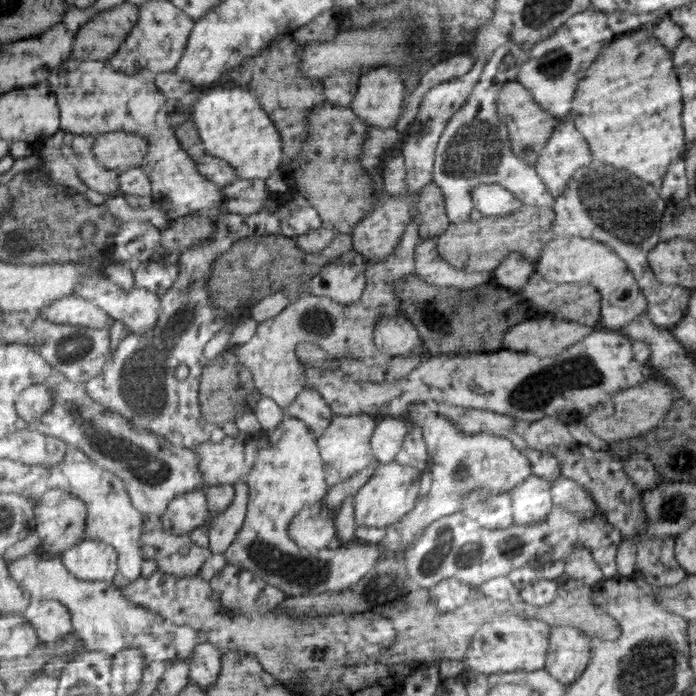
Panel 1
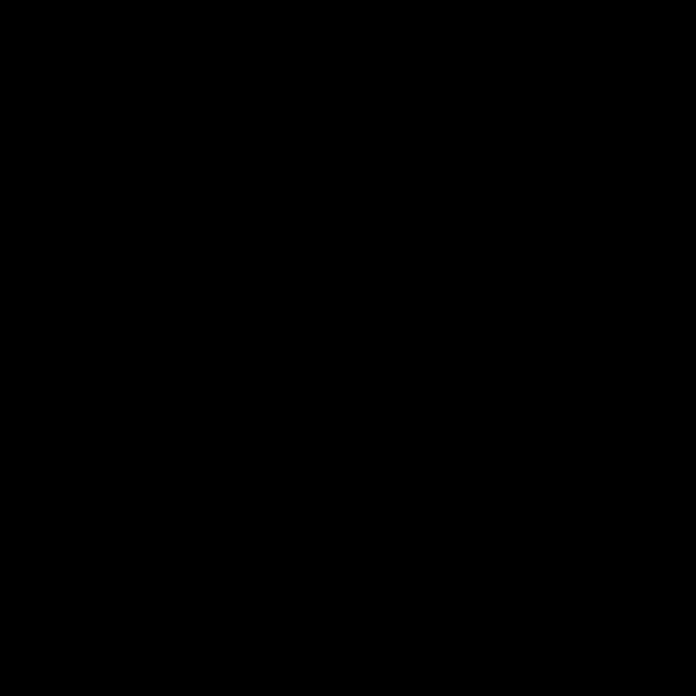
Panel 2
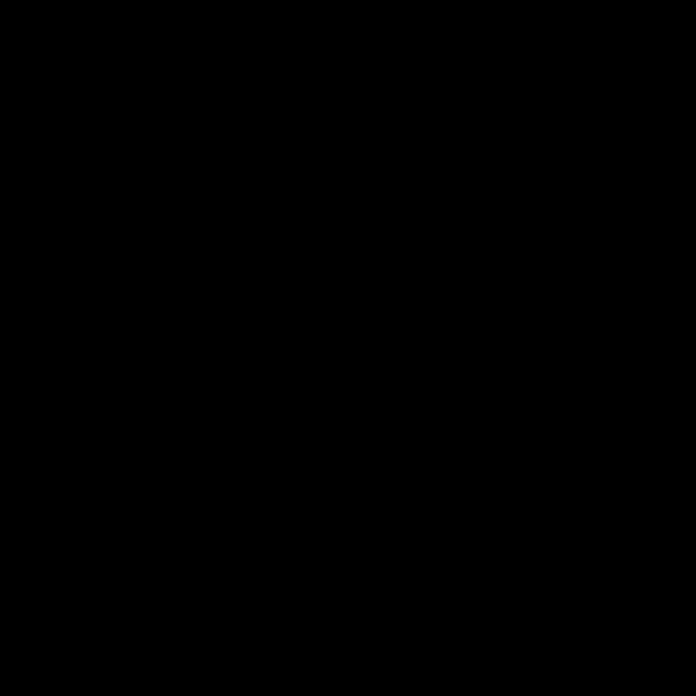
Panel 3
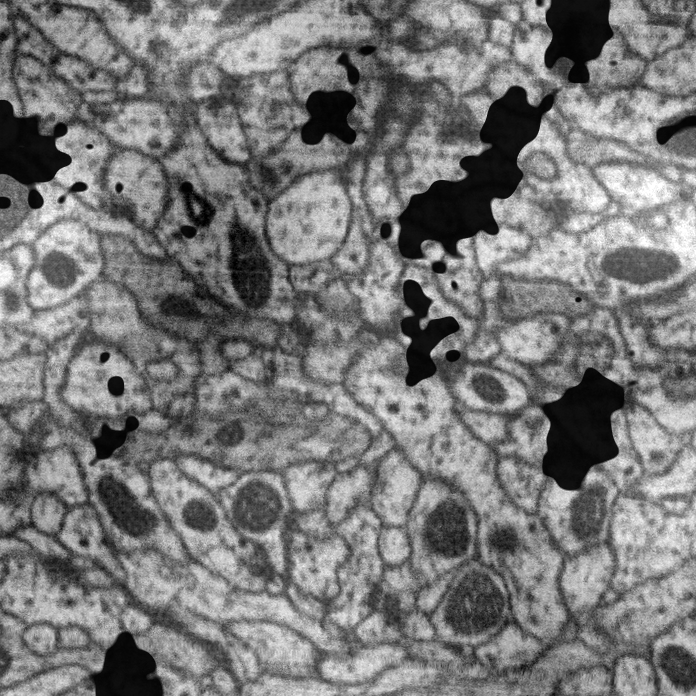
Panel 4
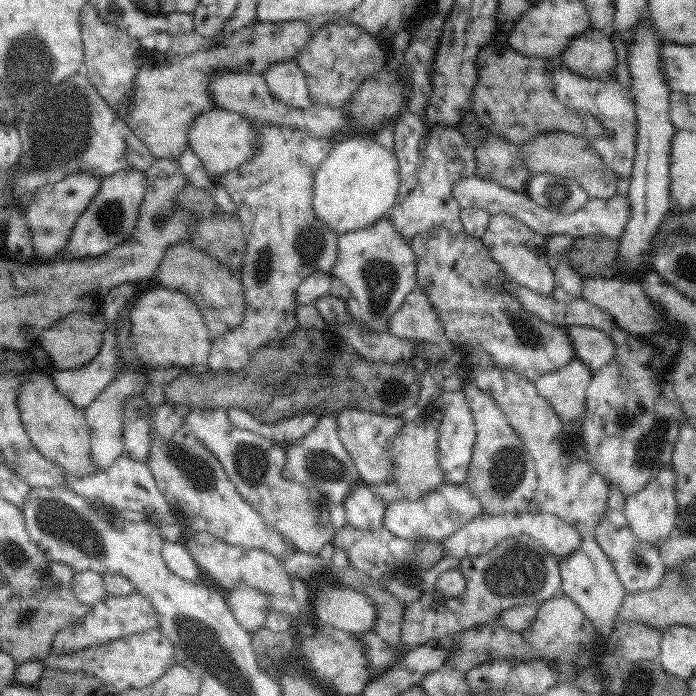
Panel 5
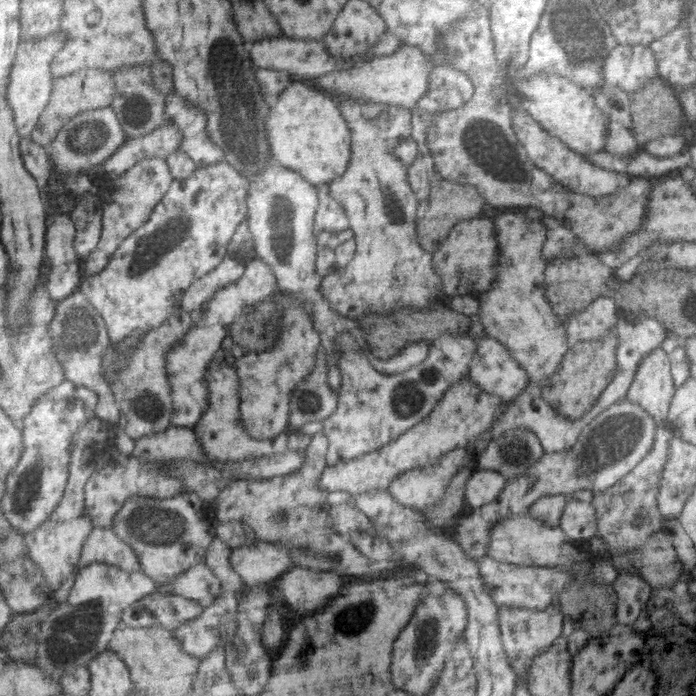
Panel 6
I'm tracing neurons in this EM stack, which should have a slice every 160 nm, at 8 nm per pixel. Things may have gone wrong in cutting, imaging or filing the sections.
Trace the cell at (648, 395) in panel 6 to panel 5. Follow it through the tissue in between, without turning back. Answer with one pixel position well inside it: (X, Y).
(19, 455)

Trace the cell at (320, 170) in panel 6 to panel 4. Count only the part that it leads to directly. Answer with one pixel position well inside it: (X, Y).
(307, 223)

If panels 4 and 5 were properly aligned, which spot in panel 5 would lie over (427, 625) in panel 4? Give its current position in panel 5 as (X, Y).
(477, 580)

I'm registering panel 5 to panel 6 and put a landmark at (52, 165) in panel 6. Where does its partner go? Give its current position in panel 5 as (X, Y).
(595, 219)

